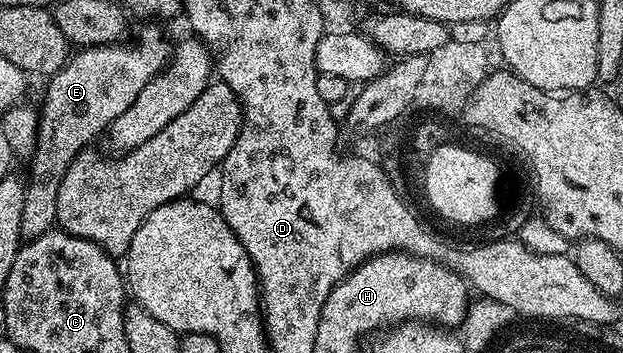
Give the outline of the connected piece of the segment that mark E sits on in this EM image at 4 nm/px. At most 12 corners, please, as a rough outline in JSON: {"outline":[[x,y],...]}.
{"outline":[[163,27],[79,49],[47,81],[21,241],[57,227],[80,152],[174,51]]}

